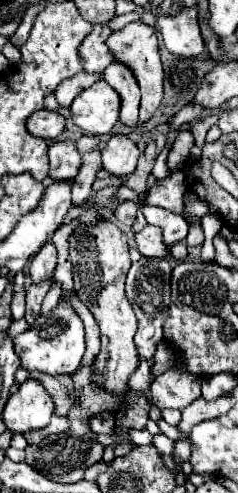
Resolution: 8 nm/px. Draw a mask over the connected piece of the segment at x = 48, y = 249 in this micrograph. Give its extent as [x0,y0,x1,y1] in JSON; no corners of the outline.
[29,243,57,283]

